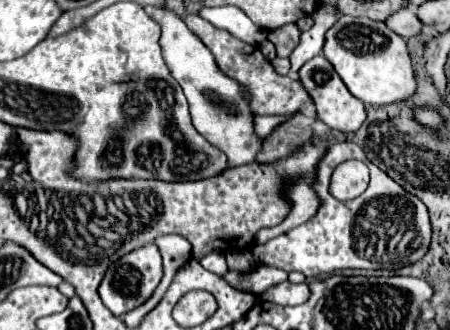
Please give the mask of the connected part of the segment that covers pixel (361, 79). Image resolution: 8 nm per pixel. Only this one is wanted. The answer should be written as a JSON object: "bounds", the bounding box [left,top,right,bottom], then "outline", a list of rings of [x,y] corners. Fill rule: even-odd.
{"bounds":[324,16,416,106],"outline":[[[342,16],[326,34],[324,56],[334,64],[348,90],[366,106],[386,106],[414,96],[416,78],[406,40],[388,30],[386,24],[370,18]]]}

